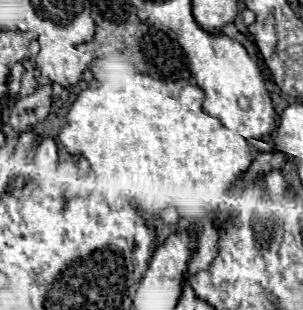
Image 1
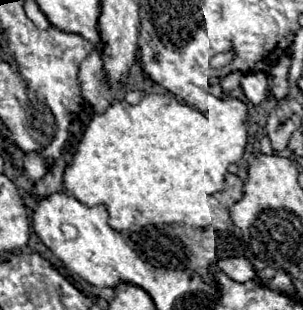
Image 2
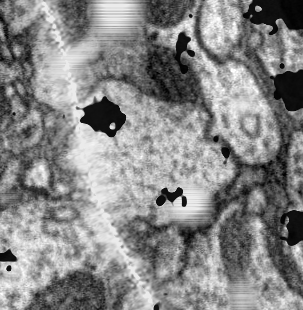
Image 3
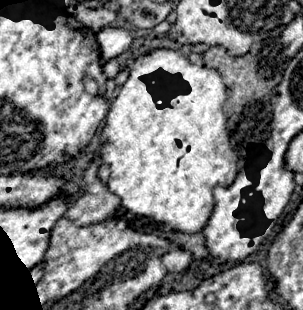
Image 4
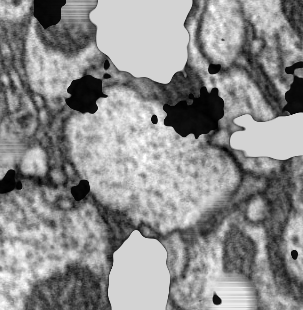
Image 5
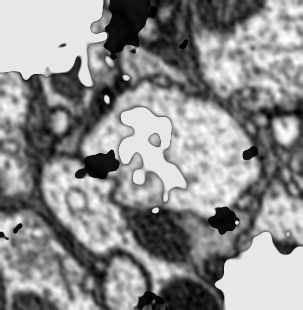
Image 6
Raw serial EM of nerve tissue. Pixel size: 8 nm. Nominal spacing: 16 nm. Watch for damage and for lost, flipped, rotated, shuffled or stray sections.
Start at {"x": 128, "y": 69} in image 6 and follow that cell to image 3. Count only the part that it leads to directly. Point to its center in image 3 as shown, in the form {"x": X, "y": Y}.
{"x": 170, "y": 243}

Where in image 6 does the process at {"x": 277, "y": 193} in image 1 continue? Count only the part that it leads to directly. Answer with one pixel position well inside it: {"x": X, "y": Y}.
{"x": 59, "y": 120}

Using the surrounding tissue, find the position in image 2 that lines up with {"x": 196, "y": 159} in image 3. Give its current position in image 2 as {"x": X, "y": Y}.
{"x": 106, "y": 179}

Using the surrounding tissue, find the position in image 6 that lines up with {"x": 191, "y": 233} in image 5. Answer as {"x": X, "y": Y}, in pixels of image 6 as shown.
{"x": 118, "y": 87}

